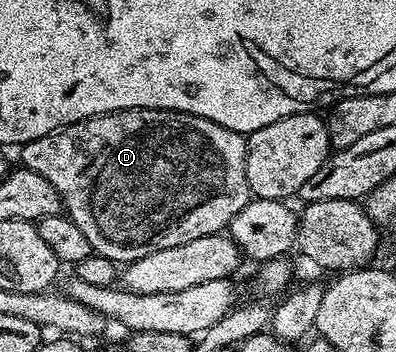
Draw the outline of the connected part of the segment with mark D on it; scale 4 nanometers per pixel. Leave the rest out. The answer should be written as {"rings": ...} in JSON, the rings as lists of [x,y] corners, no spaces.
{"rings":[[[115,110],[111,114],[99,114],[96,118],[74,122],[72,126],[63,126],[37,140],[23,143],[21,147],[22,165],[37,172],[37,176],[45,176],[45,180],[49,180],[53,188],[57,188],[67,217],[73,220],[73,224],[77,224],[77,228],[81,228],[81,232],[85,232],[85,240],[89,240],[92,251],[113,260],[116,264],[130,264],[153,252],[161,252],[161,248],[177,248],[177,244],[189,244],[189,240],[197,240],[197,236],[226,231],[233,216],[237,216],[237,212],[241,212],[241,208],[245,208],[245,204],[253,197],[249,182],[245,180],[246,151],[247,140],[244,135],[229,128],[221,128],[221,124],[213,124],[213,120],[205,120],[201,116],[176,110]]]}

